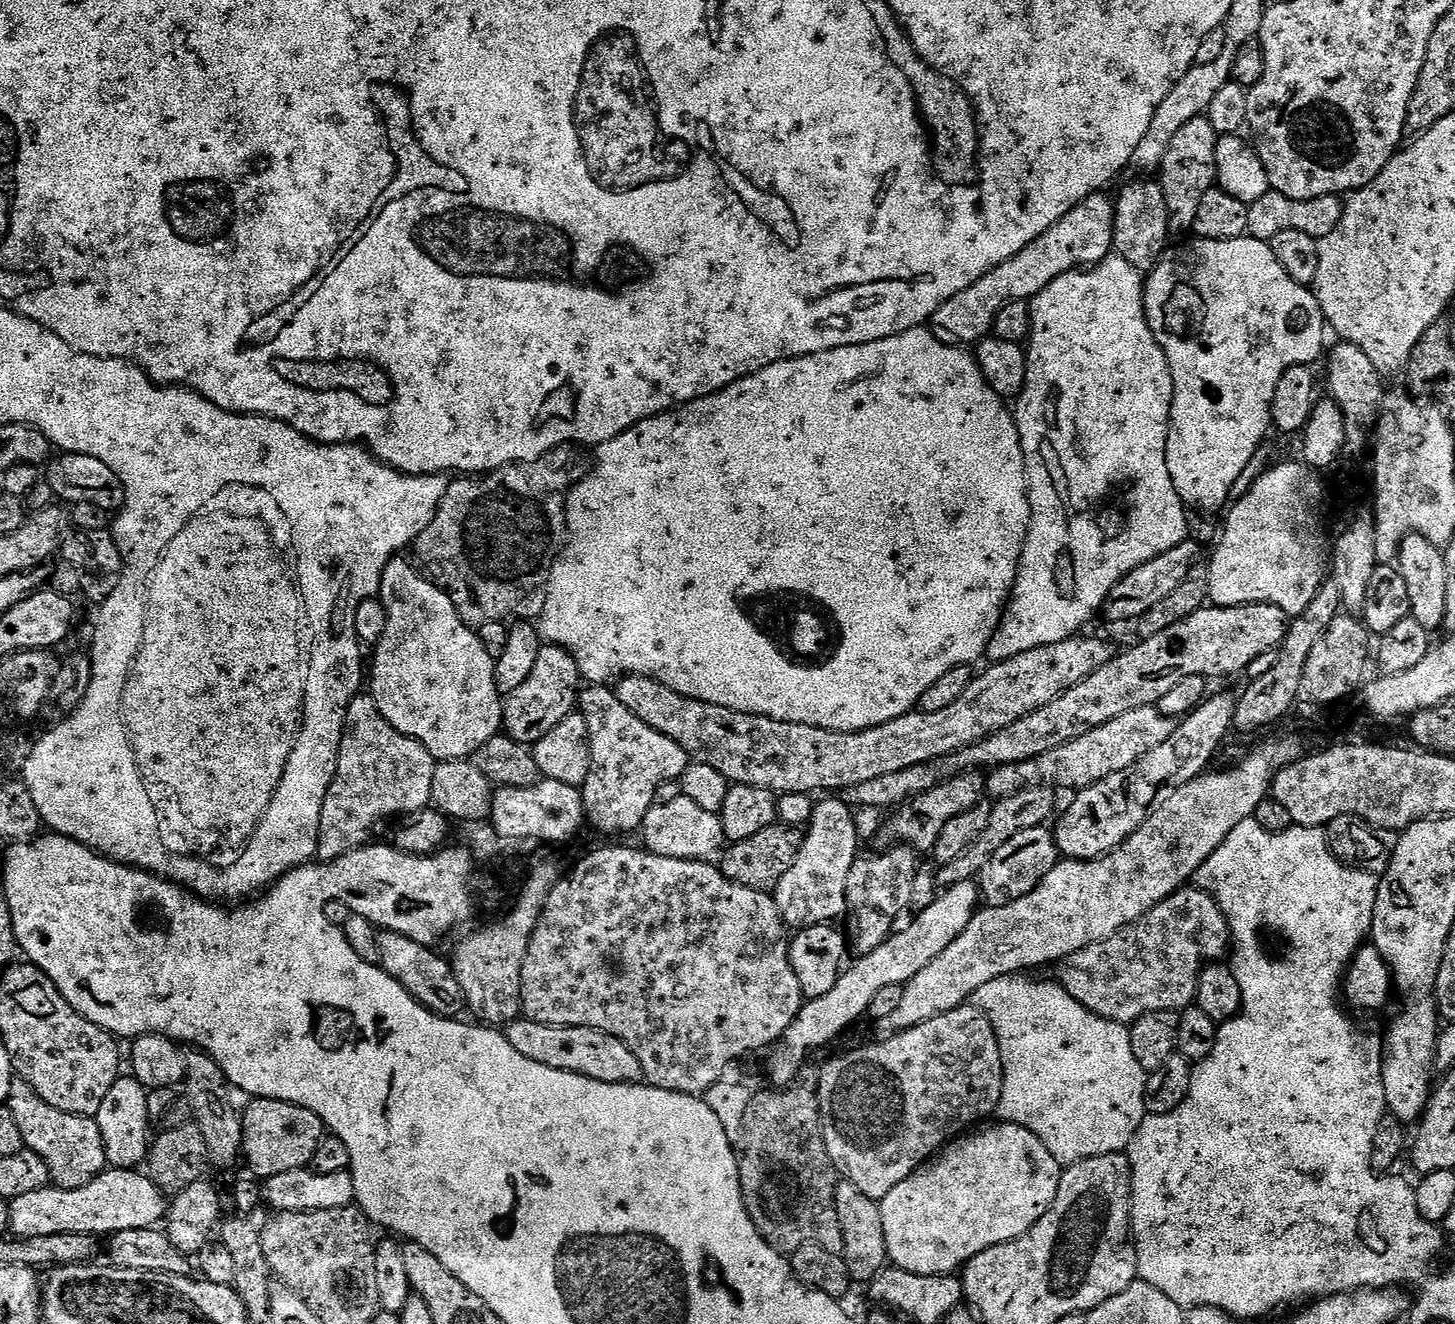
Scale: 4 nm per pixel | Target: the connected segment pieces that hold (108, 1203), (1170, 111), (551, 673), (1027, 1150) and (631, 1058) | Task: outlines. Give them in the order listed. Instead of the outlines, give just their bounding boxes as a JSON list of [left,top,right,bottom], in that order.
[[8,1167,166,1240],[1129,60,1230,176],[502,646,582,746],[879,1122,1062,1276],[515,1018,641,1084]]

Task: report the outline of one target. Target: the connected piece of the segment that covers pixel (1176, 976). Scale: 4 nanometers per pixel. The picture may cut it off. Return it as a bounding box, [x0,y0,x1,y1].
[1058,886,1229,1026]

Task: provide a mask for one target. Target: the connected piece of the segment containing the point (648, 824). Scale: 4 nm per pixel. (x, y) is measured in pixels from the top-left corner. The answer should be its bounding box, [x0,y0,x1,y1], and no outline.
[643,794,726,860]

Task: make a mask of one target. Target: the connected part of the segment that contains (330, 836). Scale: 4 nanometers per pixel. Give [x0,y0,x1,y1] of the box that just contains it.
[316,694,437,862]

